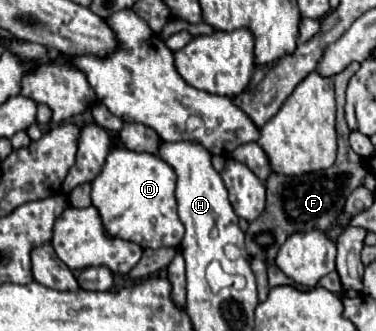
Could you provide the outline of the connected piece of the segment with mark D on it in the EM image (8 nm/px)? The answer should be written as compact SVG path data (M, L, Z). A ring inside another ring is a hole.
M113 148L105 160L103 172L91 182L91 200L99 210L105 230L141 248L179 248L183 224L177 216L175 172L171 166L147 152Z

